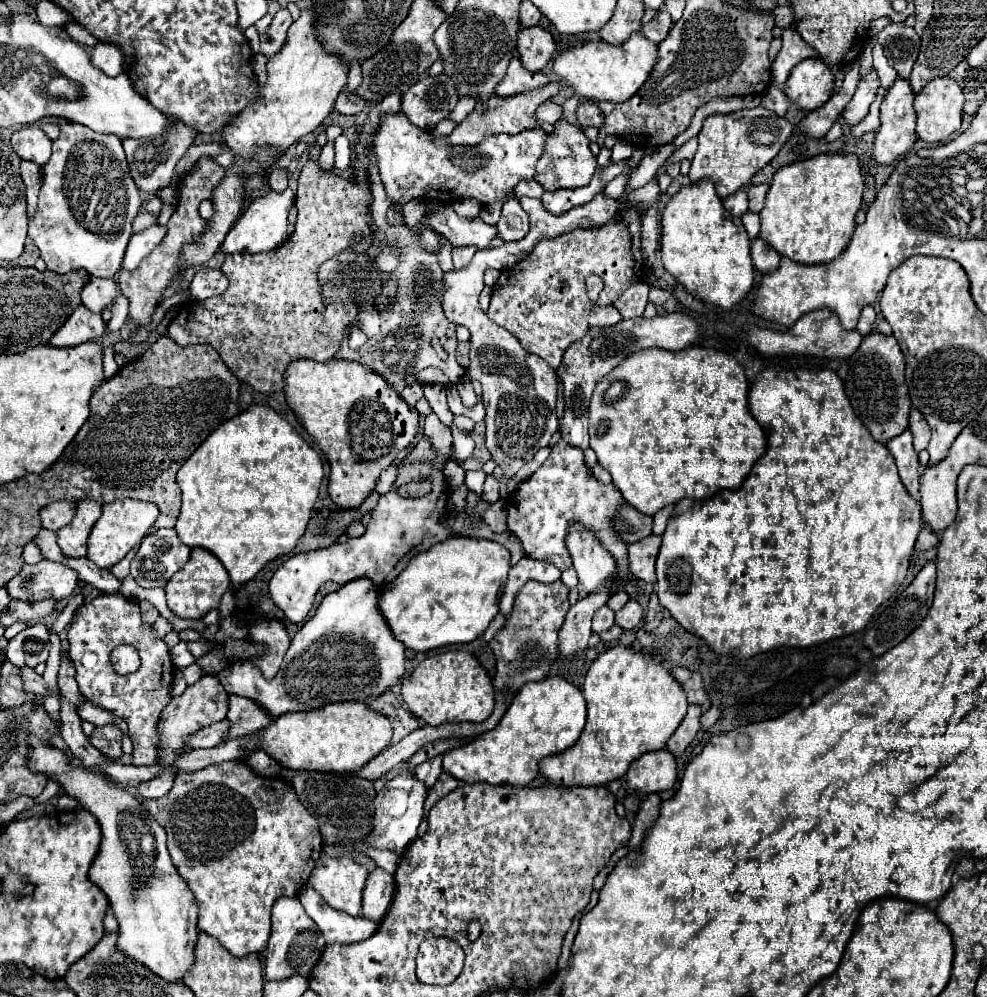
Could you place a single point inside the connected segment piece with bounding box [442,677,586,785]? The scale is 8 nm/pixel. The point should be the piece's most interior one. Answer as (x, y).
(546, 717)

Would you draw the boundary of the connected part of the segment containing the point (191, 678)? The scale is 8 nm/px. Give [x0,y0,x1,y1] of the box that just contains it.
[176,663,204,685]

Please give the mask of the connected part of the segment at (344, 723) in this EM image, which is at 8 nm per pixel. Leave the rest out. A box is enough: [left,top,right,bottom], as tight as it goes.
[260,703,392,771]

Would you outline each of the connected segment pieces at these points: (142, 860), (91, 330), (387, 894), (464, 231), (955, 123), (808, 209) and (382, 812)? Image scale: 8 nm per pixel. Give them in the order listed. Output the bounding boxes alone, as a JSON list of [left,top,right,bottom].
[[28,737,198,981],[50,307,104,347],[362,867,396,923],[426,205,496,249],[914,77,962,143],[760,155,864,263],[364,773,428,855]]

